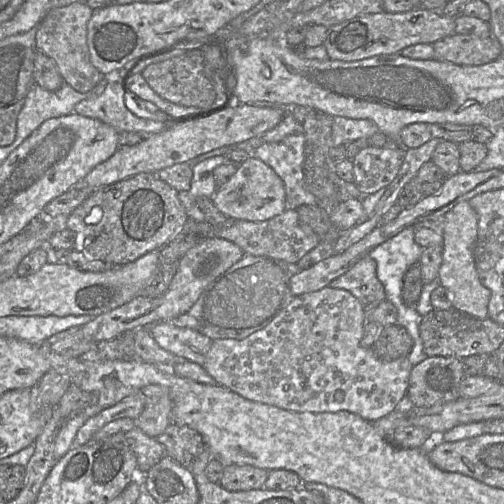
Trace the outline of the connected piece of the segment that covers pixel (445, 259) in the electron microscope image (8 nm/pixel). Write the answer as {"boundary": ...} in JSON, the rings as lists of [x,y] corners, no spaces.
{"boundary":[[[462,201],[444,215],[442,222],[442,263],[438,276],[440,285],[446,288],[452,308],[479,319],[486,319],[488,317],[488,304],[491,292],[481,283],[476,267],[477,214],[469,201]]]}

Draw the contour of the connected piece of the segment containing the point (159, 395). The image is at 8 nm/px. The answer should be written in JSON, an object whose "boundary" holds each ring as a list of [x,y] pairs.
{"boundary":[[[151,384],[138,393],[144,397],[144,409],[135,420],[136,426],[146,435],[156,439],[171,423],[172,402],[169,389]]]}

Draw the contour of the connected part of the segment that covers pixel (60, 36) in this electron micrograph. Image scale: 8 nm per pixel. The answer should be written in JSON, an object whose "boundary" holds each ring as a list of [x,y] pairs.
{"boundary":[[[82,2],[51,8],[36,33],[36,49],[53,59],[63,79],[80,93],[89,92],[105,77],[91,63],[87,43],[87,25],[93,12],[93,9]]]}

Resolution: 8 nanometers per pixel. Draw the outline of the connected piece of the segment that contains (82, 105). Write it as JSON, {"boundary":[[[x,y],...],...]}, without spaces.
{"boundary":[[[110,77],[100,96],[80,101],[74,107],[74,112],[110,125],[119,133],[153,135],[170,126],[163,121],[164,118],[156,117],[158,121],[141,118],[130,111],[125,104],[124,85],[114,77]]]}

